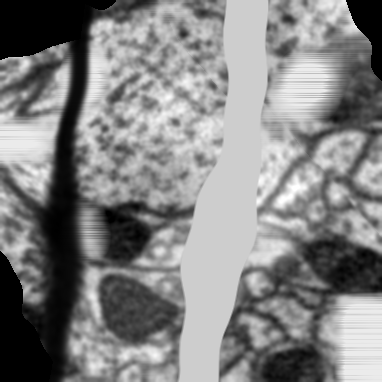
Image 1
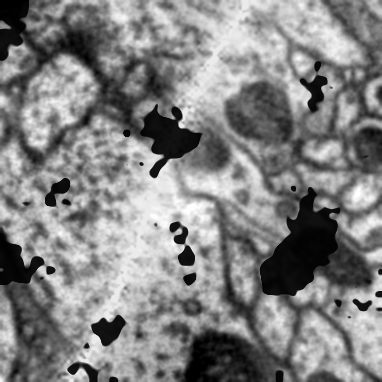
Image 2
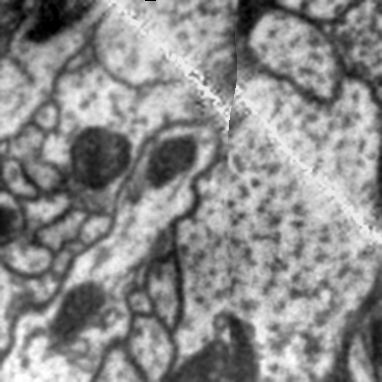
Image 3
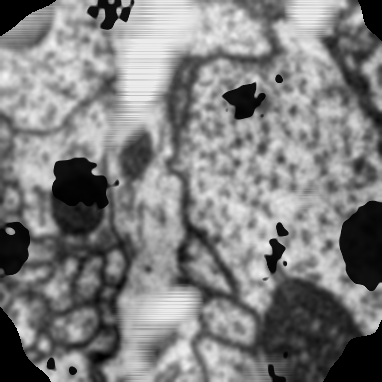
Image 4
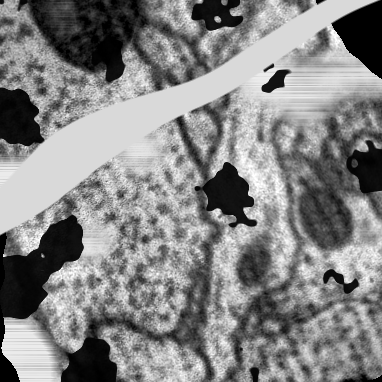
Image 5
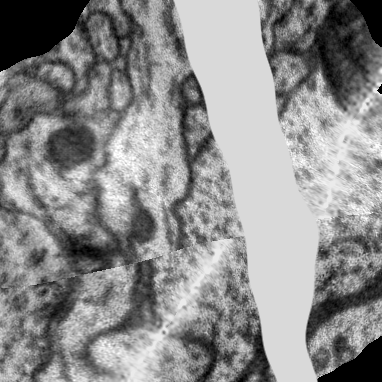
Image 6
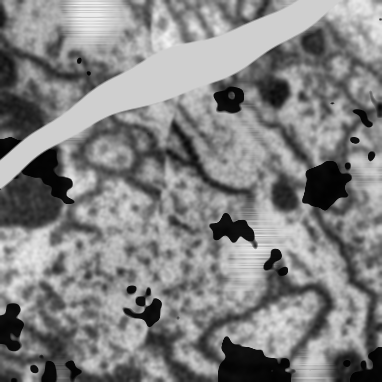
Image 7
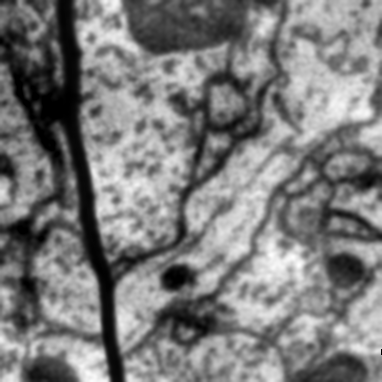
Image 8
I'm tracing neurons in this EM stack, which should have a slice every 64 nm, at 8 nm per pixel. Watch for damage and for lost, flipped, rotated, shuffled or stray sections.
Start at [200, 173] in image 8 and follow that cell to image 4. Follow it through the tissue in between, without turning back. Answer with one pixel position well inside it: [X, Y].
[198, 262]

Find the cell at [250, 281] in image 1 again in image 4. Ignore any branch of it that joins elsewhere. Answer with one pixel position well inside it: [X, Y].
[115, 263]

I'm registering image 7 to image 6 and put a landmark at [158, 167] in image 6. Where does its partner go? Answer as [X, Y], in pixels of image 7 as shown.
[229, 154]

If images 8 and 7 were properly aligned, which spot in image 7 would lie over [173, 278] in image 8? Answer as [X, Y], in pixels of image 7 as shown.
[286, 202]

